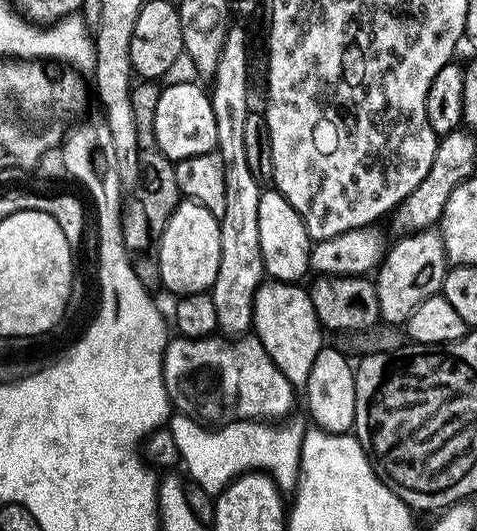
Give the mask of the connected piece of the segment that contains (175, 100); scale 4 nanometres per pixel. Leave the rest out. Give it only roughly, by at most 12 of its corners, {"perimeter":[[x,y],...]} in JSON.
{"perimeter":[[161,87],[154,138],[173,162],[213,151],[211,95]]}

